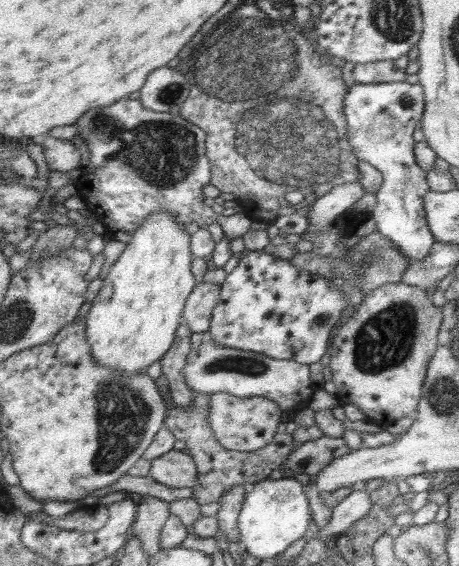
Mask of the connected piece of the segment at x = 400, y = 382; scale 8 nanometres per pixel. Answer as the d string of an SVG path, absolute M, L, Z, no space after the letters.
M388 283L365 294L352 313L336 331L329 345L329 367L336 387L336 398L345 406L353 403L366 415L366 420L381 427L402 417L414 417L431 357L438 344L442 322L441 307L436 306L424 289L406 283Z

